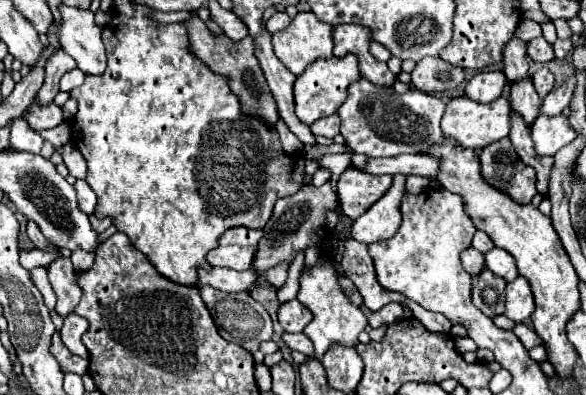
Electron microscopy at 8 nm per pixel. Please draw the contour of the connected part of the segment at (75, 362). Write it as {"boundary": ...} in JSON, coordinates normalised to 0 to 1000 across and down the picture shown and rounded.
{"boundary":[[[94,841],[90,856],[87,856],[87,896],[94,901],[94,911],[101,916],[101,927],[104,927],[108,942],[128,942],[128,947],[135,947],[135,952],[145,947],[145,937],[148,937],[148,911],[121,896],[121,891],[108,876],[101,841]]]}

